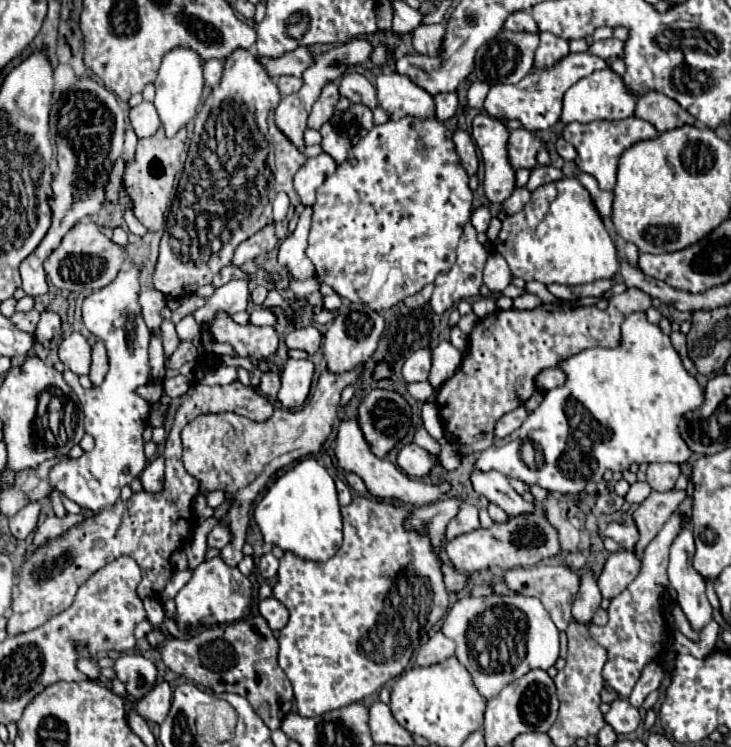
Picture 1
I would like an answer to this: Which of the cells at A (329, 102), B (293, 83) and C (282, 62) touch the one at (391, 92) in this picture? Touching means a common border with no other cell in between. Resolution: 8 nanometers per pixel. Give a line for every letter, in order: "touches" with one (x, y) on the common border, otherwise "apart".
A: apart
B: apart
C: apart

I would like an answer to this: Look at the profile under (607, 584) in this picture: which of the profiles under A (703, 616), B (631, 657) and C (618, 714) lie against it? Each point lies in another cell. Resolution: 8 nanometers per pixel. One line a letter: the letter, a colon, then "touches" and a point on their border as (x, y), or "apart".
A: apart
B: touches (631, 582)
C: apart

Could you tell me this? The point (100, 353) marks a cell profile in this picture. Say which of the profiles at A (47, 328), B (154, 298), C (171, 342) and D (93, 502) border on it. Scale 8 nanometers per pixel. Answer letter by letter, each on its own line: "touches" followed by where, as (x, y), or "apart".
A: apart
B: apart
C: apart
D: touches (107, 361)

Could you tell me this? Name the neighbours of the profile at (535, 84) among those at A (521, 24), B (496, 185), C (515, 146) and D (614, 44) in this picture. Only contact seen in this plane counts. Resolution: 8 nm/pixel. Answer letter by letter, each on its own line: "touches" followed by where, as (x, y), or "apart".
A: apart
B: touches (494, 116)
C: touches (528, 130)
D: touches (596, 56)

